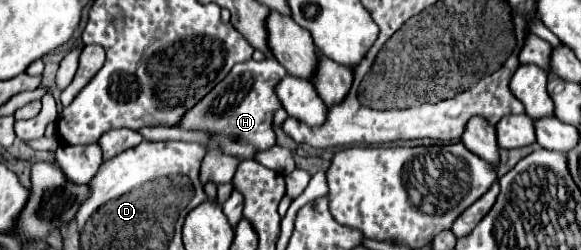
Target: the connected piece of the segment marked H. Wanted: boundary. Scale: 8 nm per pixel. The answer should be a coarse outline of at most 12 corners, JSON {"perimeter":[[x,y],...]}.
{"perimeter":[[276,59],[238,63],[176,127],[238,159],[276,145]]}

